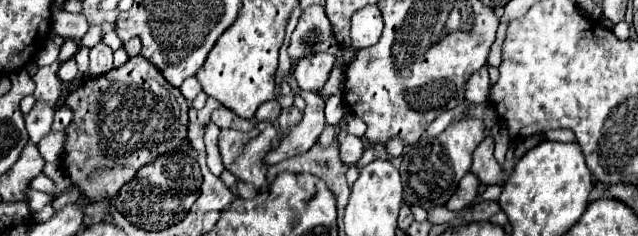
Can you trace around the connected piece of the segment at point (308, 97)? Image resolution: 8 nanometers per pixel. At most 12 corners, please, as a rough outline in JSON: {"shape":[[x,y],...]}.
{"shape":[[302,92],[304,118],[266,164],[308,152],[324,132],[324,98]]}

